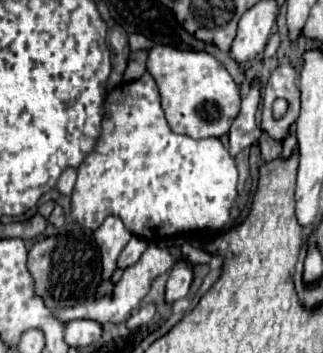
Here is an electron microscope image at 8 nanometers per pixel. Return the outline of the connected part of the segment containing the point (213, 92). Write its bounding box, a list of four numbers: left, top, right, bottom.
[146,46,240,138]

